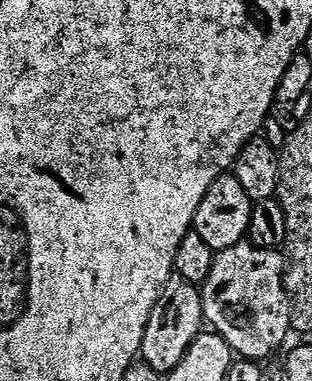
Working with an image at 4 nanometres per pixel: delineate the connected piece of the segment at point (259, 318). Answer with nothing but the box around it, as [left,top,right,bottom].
[200,241,292,361]

